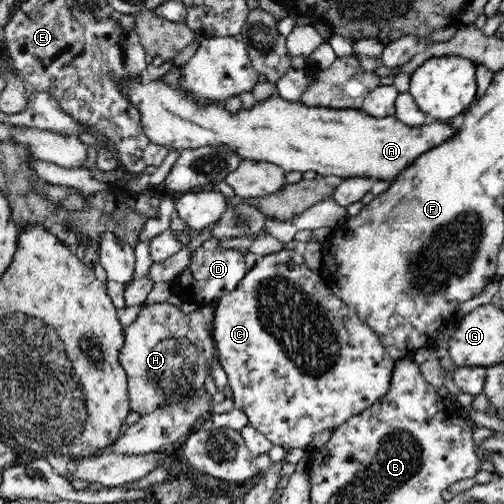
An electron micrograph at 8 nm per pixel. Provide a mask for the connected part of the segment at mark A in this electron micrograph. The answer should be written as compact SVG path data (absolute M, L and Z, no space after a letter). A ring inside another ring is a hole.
M141 76L124 78L122 87L124 87L122 93L140 111L144 133L154 145L178 152L182 149L198 149L204 146L223 146L236 152L243 160L270 162L282 168L285 173L312 171L331 179L368 178L375 181L388 181L391 184L398 178L398 174L414 163L414 160L432 148L445 144L448 139L457 136L458 133L458 129L448 122L435 120L431 124L410 127L395 116L374 118L363 109L310 107L300 101L284 100L278 94L262 102L256 102L249 109L241 108L237 113L230 113L224 109L225 102L199 104L180 90L178 85L167 85L161 78L152 80L150 83L142 81Z

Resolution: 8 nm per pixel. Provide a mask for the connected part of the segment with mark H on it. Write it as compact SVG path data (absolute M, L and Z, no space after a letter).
M146 304L136 320L124 328L124 344L118 361L128 375L130 412L140 412L140 416L150 414L166 404L178 404L204 387L214 364L214 342L207 329L212 318L213 305L185 314L178 305Z

